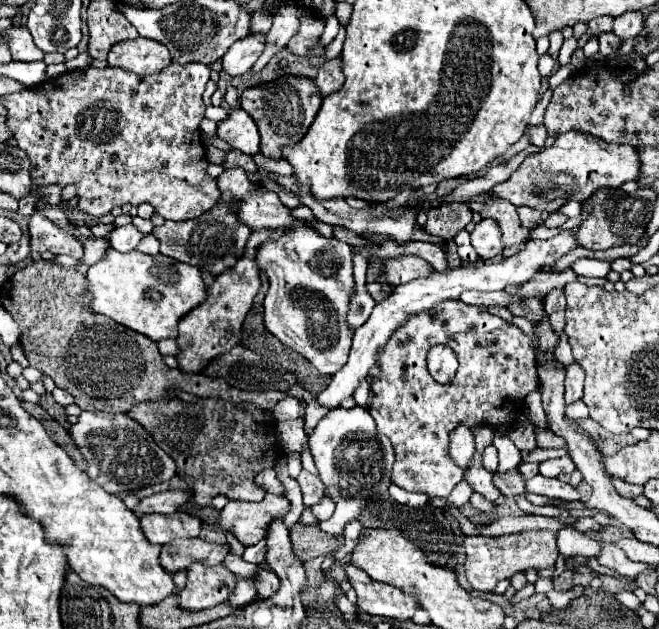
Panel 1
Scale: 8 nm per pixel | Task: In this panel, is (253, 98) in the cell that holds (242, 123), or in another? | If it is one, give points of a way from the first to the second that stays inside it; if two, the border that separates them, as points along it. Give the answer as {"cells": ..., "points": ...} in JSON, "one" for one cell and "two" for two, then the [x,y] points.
{"cells":"two","points":[[239,107],[242,107],[252,116],[258,127],[261,136],[260,151]]}

